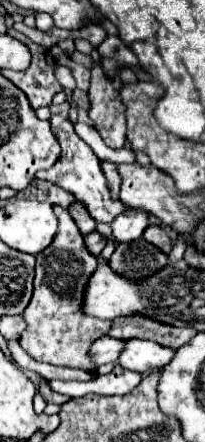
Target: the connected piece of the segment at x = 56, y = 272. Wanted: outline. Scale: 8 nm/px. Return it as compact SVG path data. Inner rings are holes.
M53 205L53 211L59 219L59 233L53 237L53 243L37 255L35 291L31 303L23 313L27 321L27 329L23 331L19 343L37 361L93 371L95 367L87 357L89 345L101 335L105 335L111 327L111 321L93 319L81 313L85 283L89 275L95 271L97 259L85 249L83 237L77 225L73 223L71 215L67 213L67 209Z

